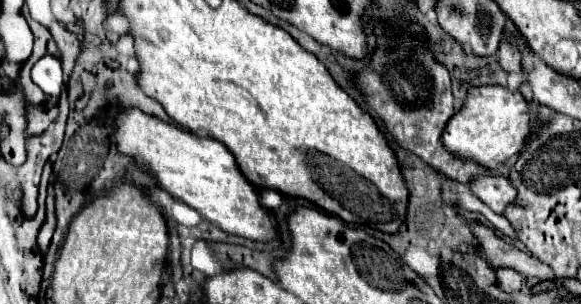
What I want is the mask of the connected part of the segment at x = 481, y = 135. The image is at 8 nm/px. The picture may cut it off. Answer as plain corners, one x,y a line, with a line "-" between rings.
500,85
470,87
464,107
450,117
442,133
442,145
446,145
446,149
456,157
464,157
486,169
496,169
522,151
522,145
532,131
534,115
530,111
530,103
520,91
510,91

